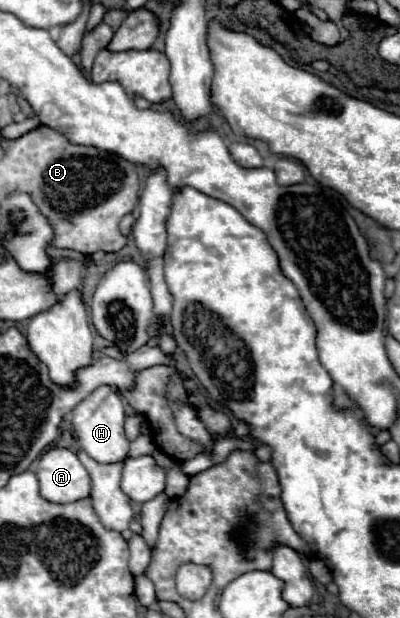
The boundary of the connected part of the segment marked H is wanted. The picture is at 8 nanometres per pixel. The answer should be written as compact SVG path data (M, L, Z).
M98 386L88 398L84 398L76 408L72 410L72 440L76 450L84 450L88 456L92 456L98 462L116 462L126 458L128 452L128 440L124 436L124 404L118 392L112 386Z

